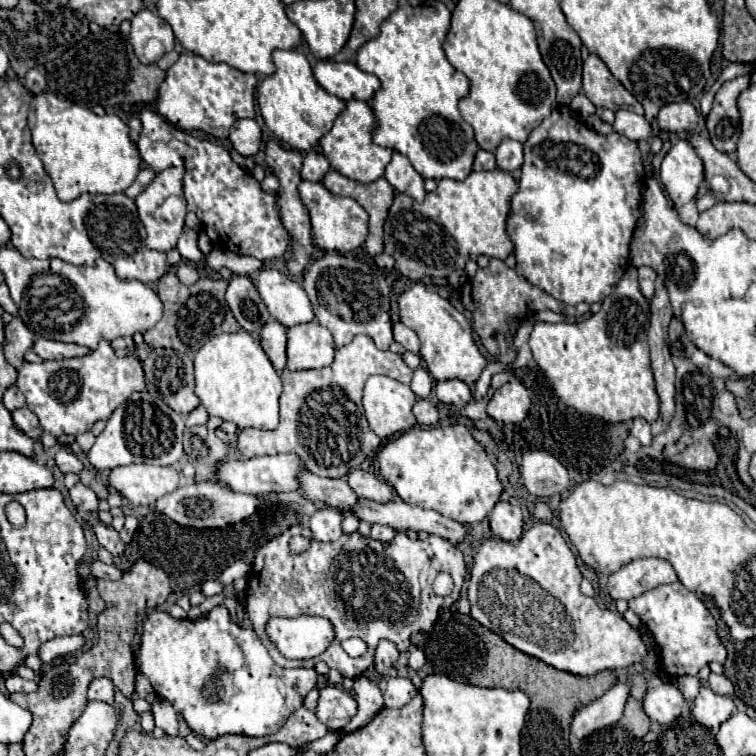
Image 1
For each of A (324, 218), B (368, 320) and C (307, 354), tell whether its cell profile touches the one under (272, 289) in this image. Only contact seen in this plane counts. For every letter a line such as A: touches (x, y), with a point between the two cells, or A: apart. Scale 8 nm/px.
A: apart
B: touches (309, 300)
C: touches (300, 323)

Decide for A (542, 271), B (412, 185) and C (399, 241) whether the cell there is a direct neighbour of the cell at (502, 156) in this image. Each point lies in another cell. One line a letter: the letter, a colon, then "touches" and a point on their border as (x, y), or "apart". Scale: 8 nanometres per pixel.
A: touches (523, 157)
B: apart
C: touches (504, 170)

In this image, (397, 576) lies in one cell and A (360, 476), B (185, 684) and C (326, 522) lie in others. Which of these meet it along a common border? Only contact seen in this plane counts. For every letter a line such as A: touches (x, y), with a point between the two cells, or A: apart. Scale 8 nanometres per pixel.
A: apart
B: touches (271, 656)
C: touches (316, 539)

